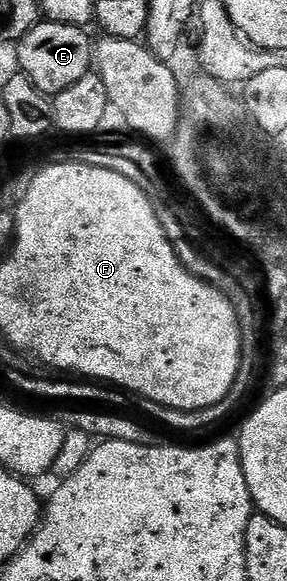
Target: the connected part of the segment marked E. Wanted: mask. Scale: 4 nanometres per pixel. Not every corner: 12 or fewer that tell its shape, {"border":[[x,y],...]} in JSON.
{"border":[[40,20],[18,41],[21,72],[48,95],[93,69],[86,28]]}

